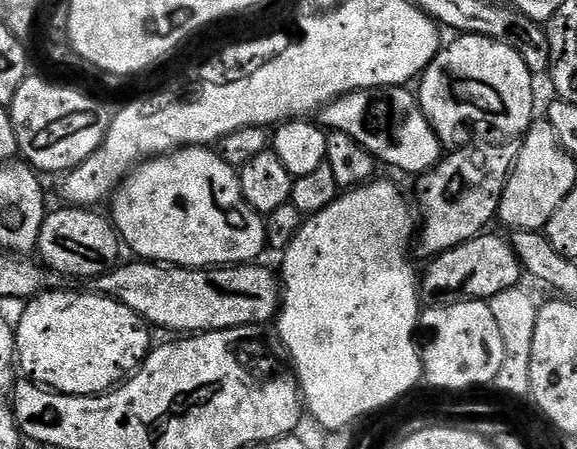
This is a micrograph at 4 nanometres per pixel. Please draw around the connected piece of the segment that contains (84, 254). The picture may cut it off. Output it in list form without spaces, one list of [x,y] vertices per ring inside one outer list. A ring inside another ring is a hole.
[[[67,210],[71,212],[48,211],[47,218],[41,226],[38,254],[47,259],[48,269],[62,272],[64,277],[87,276],[94,278],[110,272],[120,263],[119,246],[121,240],[113,234],[110,219],[98,216],[95,210]],[[112,232],[112,236],[111,236]]]

